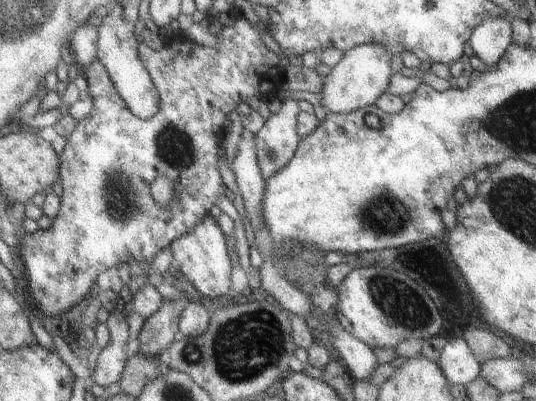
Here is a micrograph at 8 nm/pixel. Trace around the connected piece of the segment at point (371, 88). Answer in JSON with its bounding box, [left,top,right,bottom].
[320,43,394,113]

